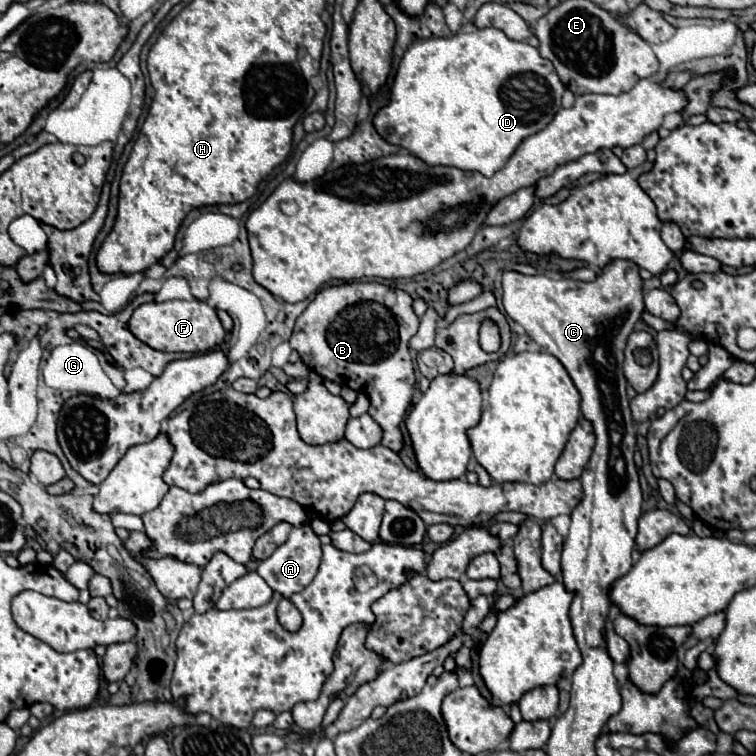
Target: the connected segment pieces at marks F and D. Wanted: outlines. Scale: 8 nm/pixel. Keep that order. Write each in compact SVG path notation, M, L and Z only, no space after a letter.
M164 301L164 303L144 303L140 305L128 327L134 337L156 351L182 351L182 353L204 353L214 349L224 341L224 327L216 315L216 311L206 301Z
M486 27L486 29L476 29L472 33L456 33L456 35L442 37L442 39L428 39L428 41L412 43L406 49L406 53L404 53L404 57L402 57L402 61L398 65L398 73L394 77L392 91L390 91L390 103L384 109L378 111L378 115L374 117L374 125L376 125L376 131L388 143L394 143L394 145L400 145L400 147L412 151L416 157L420 157L428 165L450 165L450 167L458 167L458 169L464 169L464 171L478 171L478 173L482 173L486 177L492 177L498 169L502 169L506 165L506 161L516 151L516 147L520 145L522 139L542 131L552 121L552 117L560 109L560 99L562 99L564 89L566 87L562 85L554 65L548 59L544 59L538 53L536 47L532 47L526 41L512 41L496 27Z

